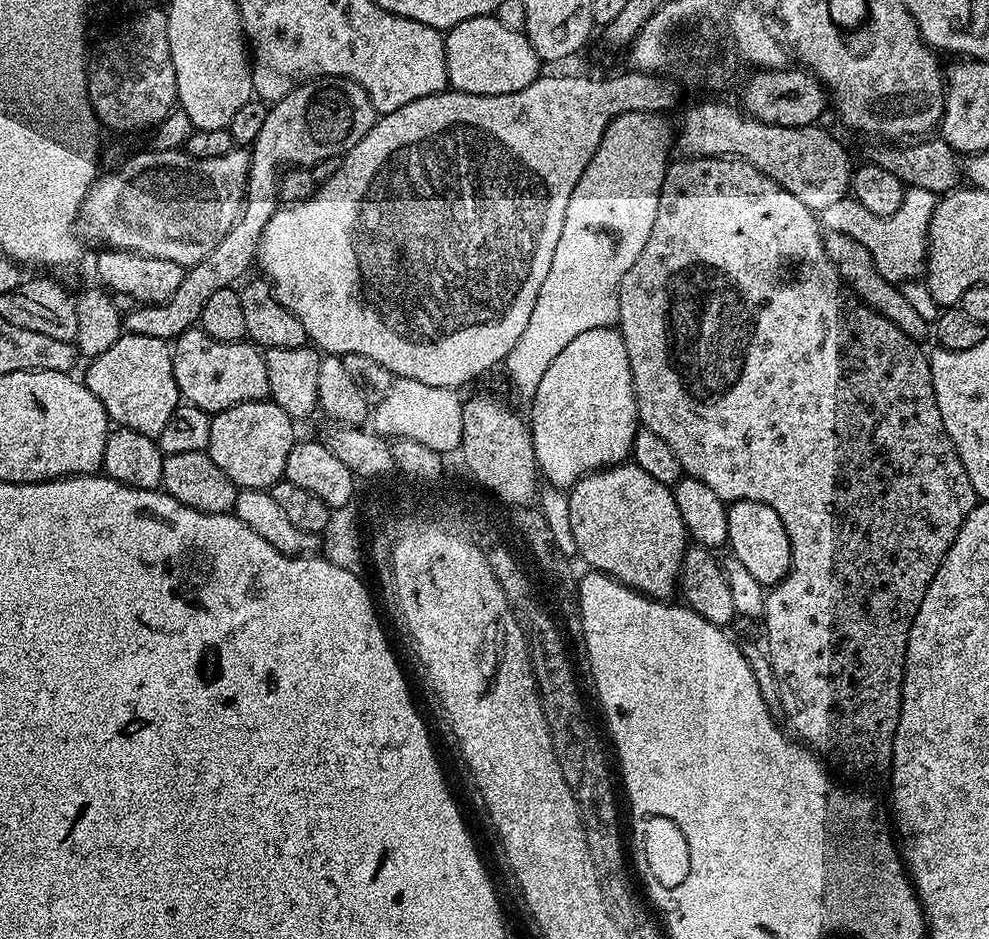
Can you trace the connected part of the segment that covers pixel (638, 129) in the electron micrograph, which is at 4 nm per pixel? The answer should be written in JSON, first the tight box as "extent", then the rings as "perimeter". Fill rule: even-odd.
{"extent":[502,110,674,402],"perimeter":[[[639,110],[623,112],[622,115],[613,118],[602,134],[602,142],[598,142],[598,150],[594,150],[594,158],[590,158],[586,170],[582,170],[582,178],[578,178],[578,186],[574,186],[574,194],[570,194],[570,206],[566,206],[566,222],[562,222],[562,234],[558,237],[558,246],[554,250],[554,259],[550,262],[546,282],[542,282],[542,290],[538,290],[538,302],[534,302],[530,322],[526,322],[526,330],[522,330],[522,338],[518,338],[518,342],[514,342],[514,350],[510,350],[510,354],[502,361],[503,367],[508,367],[508,376],[512,379],[517,394],[524,399],[524,402],[531,402],[538,390],[538,382],[542,382],[542,374],[546,374],[550,362],[554,362],[554,358],[558,358],[558,354],[562,354],[562,350],[566,350],[566,346],[570,346],[570,342],[574,342],[574,338],[578,338],[578,334],[586,334],[586,330],[595,328],[611,328],[619,321],[620,283],[626,270],[630,270],[630,266],[634,266],[638,254],[642,254],[642,246],[646,246],[646,238],[650,236],[650,226],[654,226],[654,214],[658,214],[658,198],[662,190],[664,175],[668,172],[670,163],[668,151],[673,151],[674,148],[674,132],[673,129],[668,129],[664,118],[660,114]]]}

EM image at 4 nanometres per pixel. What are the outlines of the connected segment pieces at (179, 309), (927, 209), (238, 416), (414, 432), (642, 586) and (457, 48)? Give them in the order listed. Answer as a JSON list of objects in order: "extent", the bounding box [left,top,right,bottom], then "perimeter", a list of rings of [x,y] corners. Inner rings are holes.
[{"extent":[122,76,378,341],"perimeter":[[[321,76],[318,80],[308,80],[300,84],[294,90],[290,90],[269,107],[266,114],[266,123],[262,125],[262,131],[258,133],[258,138],[250,146],[250,170],[248,171],[248,190],[244,206],[240,210],[240,217],[226,230],[222,242],[206,254],[198,263],[191,265],[185,271],[182,282],[178,290],[170,297],[167,304],[140,304],[125,312],[122,316],[122,328],[125,333],[146,334],[146,338],[158,338],[159,340],[175,341],[177,336],[181,336],[186,329],[193,327],[199,321],[202,314],[202,306],[206,306],[206,298],[210,294],[215,294],[217,290],[231,288],[237,282],[245,279],[244,271],[253,267],[260,235],[264,233],[266,222],[276,213],[278,207],[278,189],[280,187],[280,177],[283,166],[311,166],[322,162],[331,156],[343,157],[376,125],[378,113],[375,106],[370,102],[366,90],[358,86],[358,82],[347,80],[341,76]]]},{"extent":[822,188,937,285],"perimeter":[[[908,188],[904,193],[904,201],[898,206],[898,210],[894,210],[892,214],[879,216],[878,214],[870,214],[870,210],[860,208],[858,212],[860,216],[832,216],[836,214],[828,214],[823,217],[822,224],[828,232],[841,232],[850,238],[854,238],[854,242],[866,246],[878,274],[882,274],[882,278],[886,278],[890,283],[899,285],[901,281],[906,279],[920,278],[925,275],[926,253],[928,251],[928,223],[936,209],[937,199],[937,193],[930,190]]]},{"extent":[206,398,298,489],"perimeter":[[[270,398],[242,402],[238,406],[230,406],[226,410],[212,416],[210,426],[210,442],[206,449],[207,454],[214,460],[237,488],[262,488],[271,489],[284,479],[286,458],[290,458],[290,450],[298,442],[296,436],[297,425],[292,417],[282,410]]]},{"extent":[370,377,462,454],"perimeter":[[[395,377],[382,402],[374,405],[370,420],[375,431],[385,438],[399,438],[420,442],[430,450],[441,454],[455,453],[462,442],[461,393],[454,388],[426,386],[426,382],[414,382],[414,378]]]},{"extent":[568,464,690,601],"perimeter":[[[614,464],[610,468],[602,468],[580,477],[580,481],[573,484],[568,492],[568,509],[576,551],[579,559],[584,559],[591,571],[604,572],[619,584],[625,584],[654,600],[667,601],[677,595],[680,563],[684,551],[690,547],[690,537],[669,485],[650,478],[650,474],[646,474],[646,470],[642,470],[637,464]]]},{"extent":[444,15,542,94],"perimeter":[[[495,15],[470,18],[447,29],[444,49],[449,85],[455,91],[466,94],[514,94],[518,90],[526,90],[526,86],[530,86],[530,82],[534,82],[542,72],[542,62],[534,46],[530,46],[527,36],[502,26]]]}]

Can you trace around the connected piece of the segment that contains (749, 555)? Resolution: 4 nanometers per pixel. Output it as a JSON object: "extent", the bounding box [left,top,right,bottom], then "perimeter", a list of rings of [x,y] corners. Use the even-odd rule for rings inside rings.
{"extent":[727,500,792,586],"perimeter":[[[733,500],[727,505],[727,509],[727,547],[730,549],[731,555],[736,556],[738,562],[742,562],[742,566],[746,566],[746,570],[750,570],[750,574],[754,574],[754,578],[758,578],[760,584],[765,586],[779,584],[792,565],[792,547],[790,538],[786,534],[786,528],[782,526],[782,518],[778,518],[778,514],[774,510],[770,510],[770,506],[753,500]]]}

